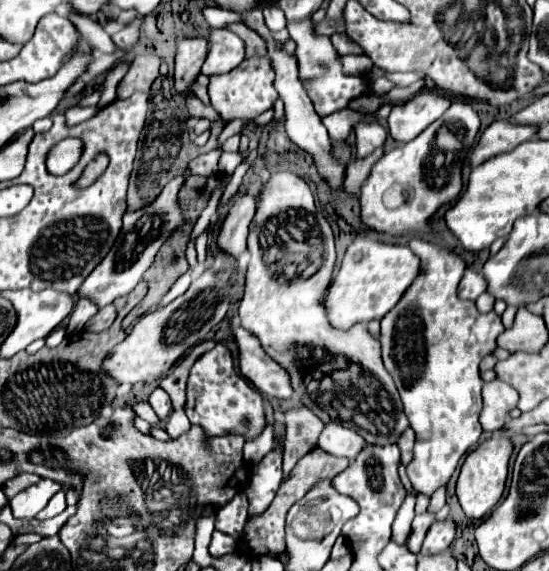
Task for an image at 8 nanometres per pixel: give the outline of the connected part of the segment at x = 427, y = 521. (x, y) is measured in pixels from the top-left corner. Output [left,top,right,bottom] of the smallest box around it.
[407,512,435,554]

